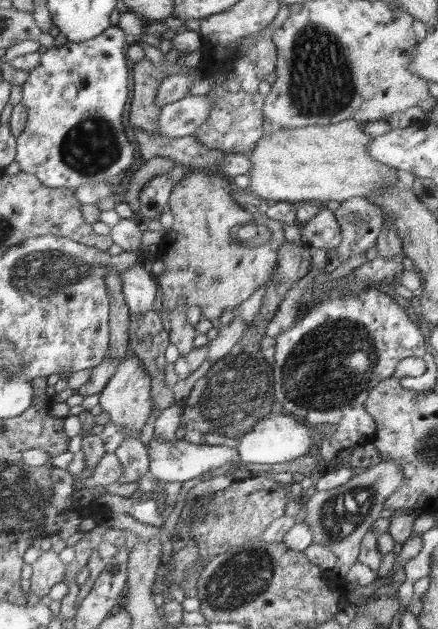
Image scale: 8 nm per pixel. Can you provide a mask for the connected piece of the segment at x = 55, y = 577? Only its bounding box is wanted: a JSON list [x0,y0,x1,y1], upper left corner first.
[30,548,67,597]

